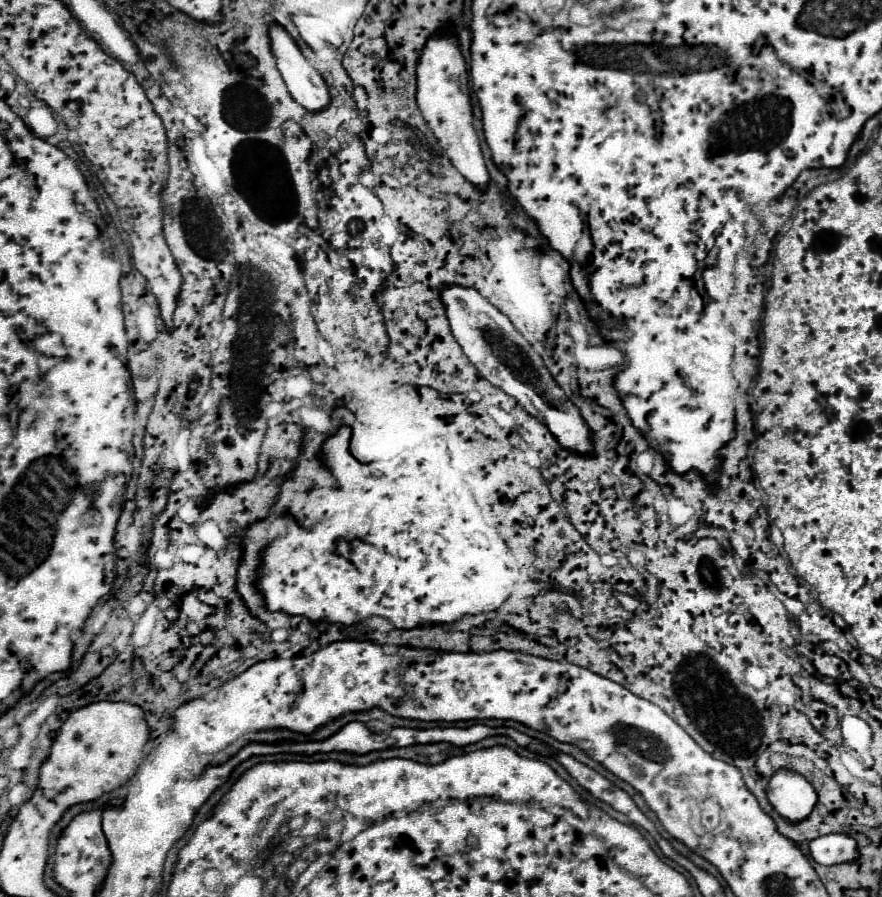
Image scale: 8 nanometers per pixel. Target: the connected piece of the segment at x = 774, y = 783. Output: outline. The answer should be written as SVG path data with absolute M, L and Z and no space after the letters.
M780 768L772 774L766 784L766 798L790 824L806 820L818 802L814 786L802 774L790 772L788 768Z

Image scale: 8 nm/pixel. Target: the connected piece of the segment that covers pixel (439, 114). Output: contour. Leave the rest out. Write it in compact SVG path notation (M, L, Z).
M432 36L422 50L418 62L418 94L416 102L422 110L424 120L432 128L434 136L438 138L442 150L456 166L456 170L476 188L486 188L490 182L488 168L480 154L480 140L472 126L472 104L470 104L470 90L468 90L468 70L466 62L458 50L456 36Z

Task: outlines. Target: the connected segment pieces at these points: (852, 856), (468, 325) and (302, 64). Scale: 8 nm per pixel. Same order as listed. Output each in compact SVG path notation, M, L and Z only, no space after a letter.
M829 834L810 840L810 854L818 864L832 866L840 862L852 862L858 858L854 838L848 834Z
M448 284L440 290L440 300L444 304L446 318L450 322L450 330L456 342L460 344L468 360L476 366L480 376L504 390L508 396L514 396L528 414L546 424L560 446L570 448L578 454L588 454L592 446L590 428L582 420L578 408L564 396L562 388L554 382L540 354L512 326L512 322L474 288Z
M276 22L270 24L268 36L272 42L272 54L278 70L288 86L292 98L306 110L318 112L328 106L330 94L324 78L310 66L292 36Z

